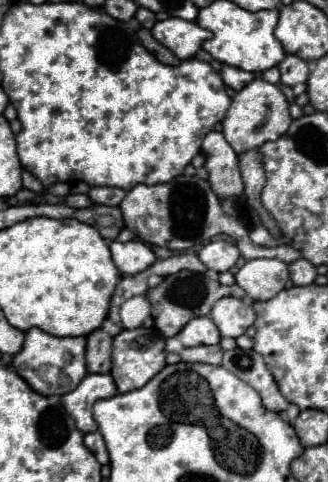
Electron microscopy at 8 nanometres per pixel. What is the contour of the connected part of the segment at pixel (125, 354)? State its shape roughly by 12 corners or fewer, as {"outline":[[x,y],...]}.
{"outline":[[156,328],[114,338],[112,378],[120,392],[142,388],[164,366]]}

